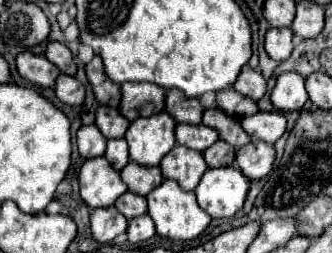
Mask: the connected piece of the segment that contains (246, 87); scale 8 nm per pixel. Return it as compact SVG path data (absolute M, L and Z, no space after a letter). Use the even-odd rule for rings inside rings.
M245 65L241 69L237 81L233 83L233 89L243 93L245 97L251 97L253 101L259 101L267 91L267 83L265 83L265 79L263 79L263 75L259 71Z

